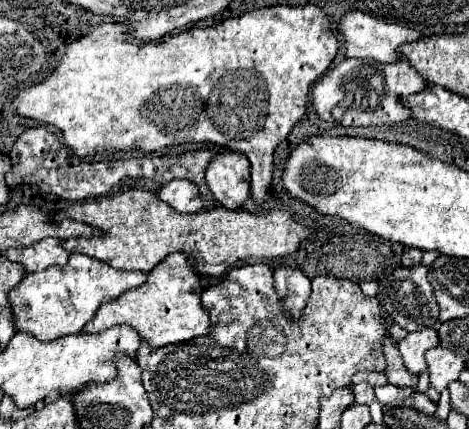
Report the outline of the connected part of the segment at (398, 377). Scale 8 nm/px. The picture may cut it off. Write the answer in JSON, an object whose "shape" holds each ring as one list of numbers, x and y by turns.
{"shape":[[388,337,388,345,384,345,384,353,386,353,384,375,388,377,388,383,398,385,398,387,416,387,418,377,412,377,412,373,404,371,404,363,400,361,400,353,398,353,396,341,392,337]]}

